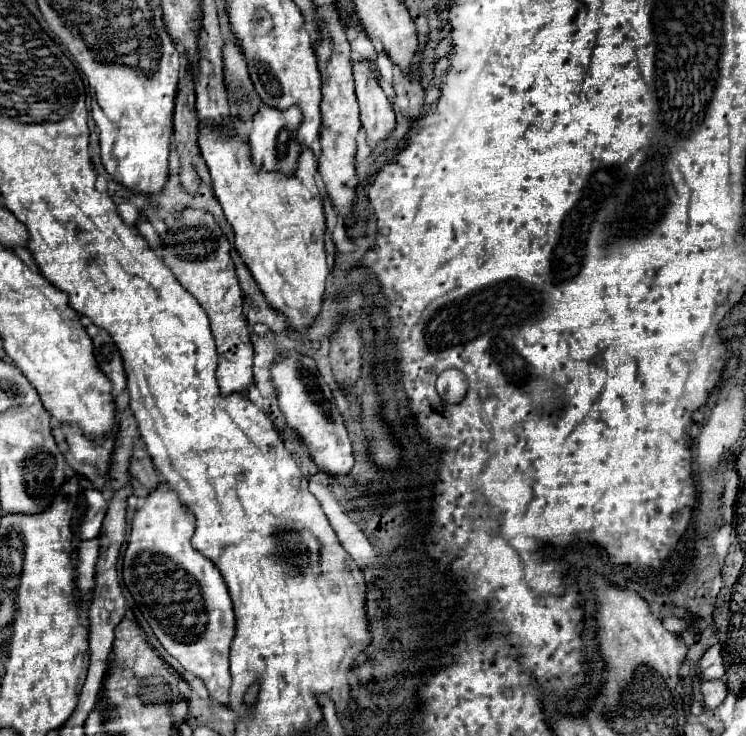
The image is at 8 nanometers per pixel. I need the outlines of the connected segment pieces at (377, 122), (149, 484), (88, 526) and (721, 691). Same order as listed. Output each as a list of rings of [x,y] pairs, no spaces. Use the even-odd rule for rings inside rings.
[[[357,59],[357,67],[353,67],[353,77],[355,95],[361,111],[361,125],[367,133],[367,145],[375,149],[395,131],[395,113],[383,89],[371,75],[371,67],[367,65],[367,61]]]
[[[141,445],[135,447],[135,453],[133,453],[133,457],[131,457],[131,475],[133,475],[147,491],[155,491],[155,489],[161,485],[159,475],[157,475],[157,471],[155,471],[155,467],[153,467],[153,461],[151,461],[151,457],[147,455],[147,451],[145,451]]]
[[[87,489],[85,499],[87,499],[87,511],[83,513],[83,523],[81,523],[79,535],[83,541],[89,541],[99,535],[101,521],[107,513],[107,501],[101,495],[101,491],[97,491],[97,489]]]
[[[719,679],[719,681],[709,681],[709,683],[701,683],[701,703],[705,709],[715,709],[723,703],[725,695],[727,695],[727,685]]]

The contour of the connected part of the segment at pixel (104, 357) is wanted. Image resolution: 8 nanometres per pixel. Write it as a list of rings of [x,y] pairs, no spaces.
[[[89,325],[91,329],[91,339],[95,343],[97,349],[97,363],[101,367],[101,371],[111,379],[113,383],[113,395],[117,397],[119,393],[123,393],[125,389],[125,369],[123,369],[123,359],[119,355],[119,351],[113,345],[113,339],[99,327]]]

